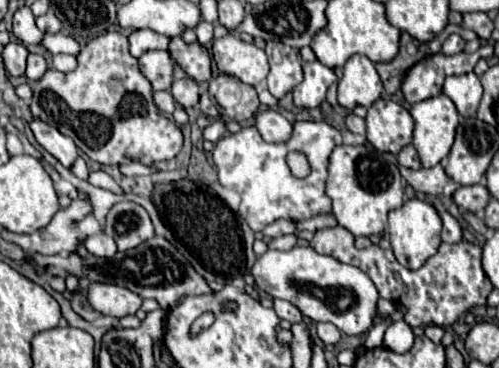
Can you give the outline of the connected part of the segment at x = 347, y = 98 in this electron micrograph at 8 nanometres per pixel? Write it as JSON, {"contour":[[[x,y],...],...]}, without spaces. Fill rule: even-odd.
{"contour":[[[351,55],[343,65],[343,77],[337,83],[337,101],[345,109],[357,105],[371,107],[383,95],[375,65],[365,55]]]}

